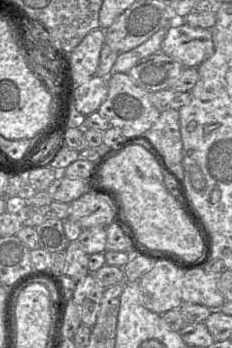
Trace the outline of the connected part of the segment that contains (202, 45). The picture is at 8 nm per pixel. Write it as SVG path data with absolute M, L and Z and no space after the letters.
M184 20L171 23L161 45L161 52L177 59L183 67L197 68L213 51L211 29L193 27Z

